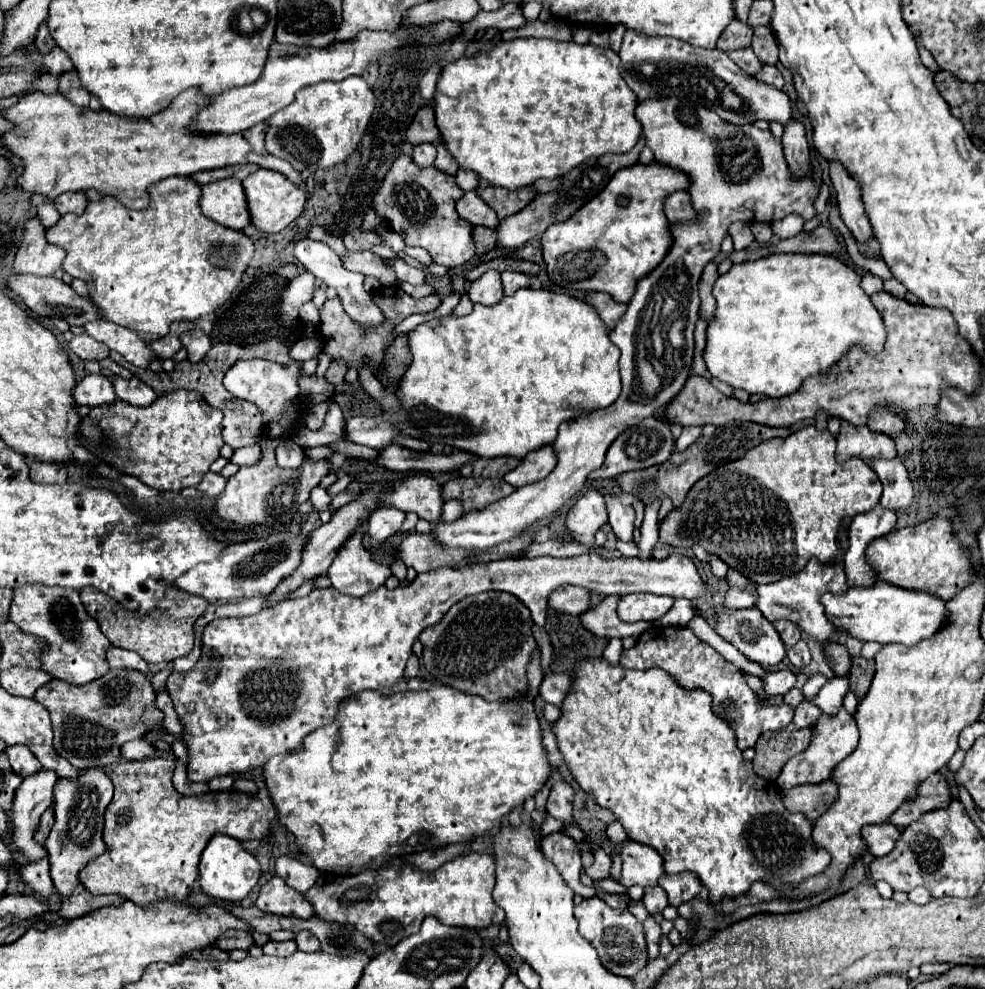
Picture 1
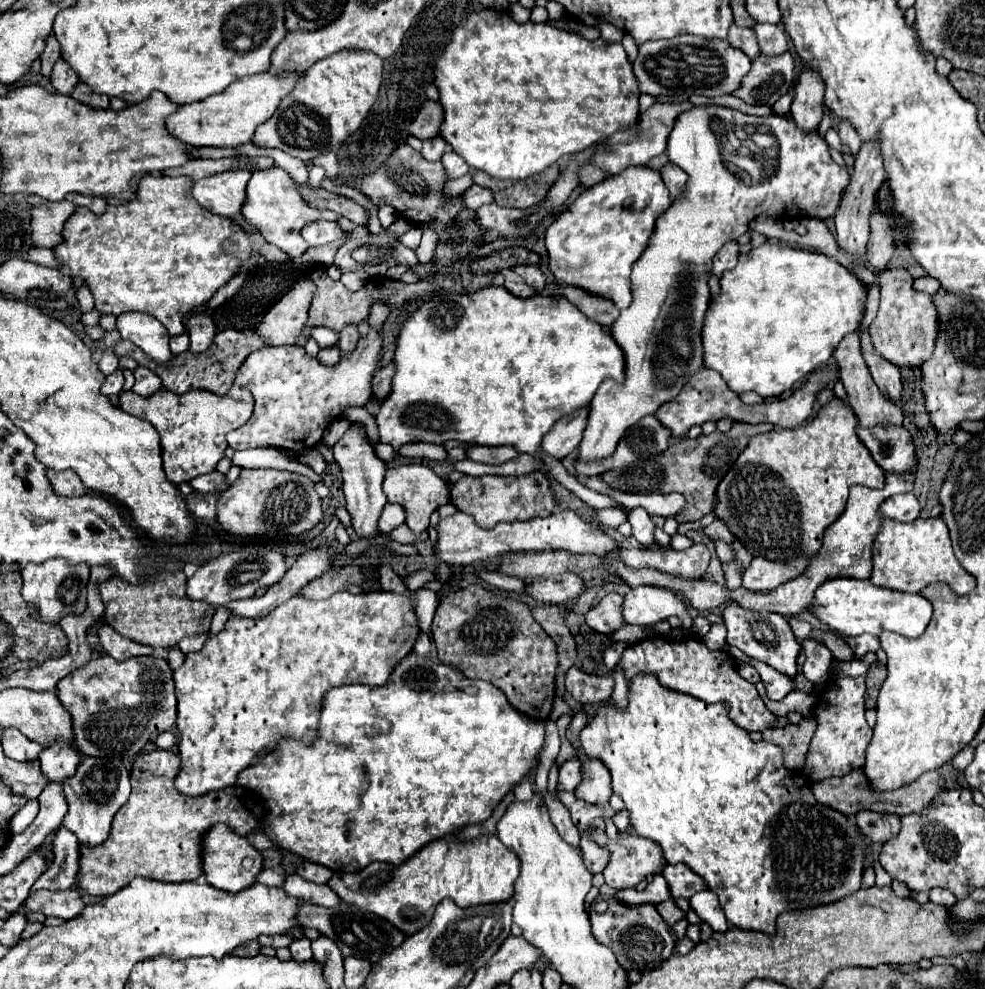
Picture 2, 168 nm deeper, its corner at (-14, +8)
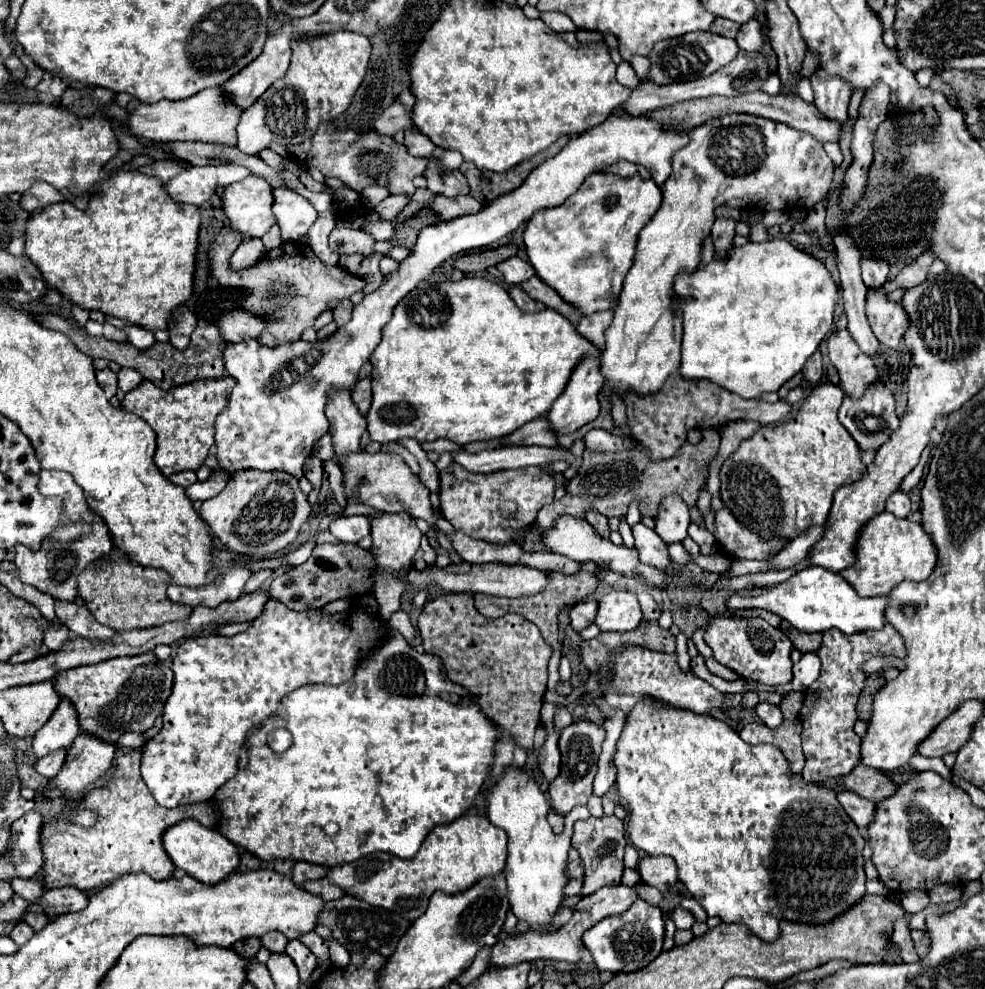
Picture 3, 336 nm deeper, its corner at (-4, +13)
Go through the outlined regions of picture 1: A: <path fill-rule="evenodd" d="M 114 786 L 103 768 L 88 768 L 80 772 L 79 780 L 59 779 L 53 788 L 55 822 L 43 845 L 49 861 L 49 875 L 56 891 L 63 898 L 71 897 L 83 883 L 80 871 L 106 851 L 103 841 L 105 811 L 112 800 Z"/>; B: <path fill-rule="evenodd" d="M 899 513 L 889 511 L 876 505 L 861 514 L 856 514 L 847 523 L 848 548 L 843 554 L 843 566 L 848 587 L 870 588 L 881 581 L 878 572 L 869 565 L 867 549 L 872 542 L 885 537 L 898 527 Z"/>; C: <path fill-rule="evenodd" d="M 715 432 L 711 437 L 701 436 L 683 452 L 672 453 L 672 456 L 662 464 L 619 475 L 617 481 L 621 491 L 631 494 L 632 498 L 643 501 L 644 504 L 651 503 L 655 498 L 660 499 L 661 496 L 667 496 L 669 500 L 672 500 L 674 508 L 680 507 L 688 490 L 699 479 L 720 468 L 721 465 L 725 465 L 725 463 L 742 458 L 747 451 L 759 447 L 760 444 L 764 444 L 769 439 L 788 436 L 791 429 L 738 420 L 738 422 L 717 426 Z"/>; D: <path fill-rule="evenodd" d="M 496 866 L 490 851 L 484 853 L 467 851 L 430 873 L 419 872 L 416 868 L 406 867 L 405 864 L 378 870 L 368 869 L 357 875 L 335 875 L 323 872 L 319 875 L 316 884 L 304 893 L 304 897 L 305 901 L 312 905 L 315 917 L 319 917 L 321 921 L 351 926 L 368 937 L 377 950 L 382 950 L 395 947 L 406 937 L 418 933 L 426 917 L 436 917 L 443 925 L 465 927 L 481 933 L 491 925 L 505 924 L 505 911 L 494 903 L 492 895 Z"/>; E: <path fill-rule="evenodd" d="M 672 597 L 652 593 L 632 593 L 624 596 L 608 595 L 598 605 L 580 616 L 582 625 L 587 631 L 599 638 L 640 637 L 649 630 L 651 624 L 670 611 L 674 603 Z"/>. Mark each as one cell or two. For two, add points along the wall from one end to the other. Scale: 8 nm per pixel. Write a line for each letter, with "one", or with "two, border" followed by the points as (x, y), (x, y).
A: one
B: one
C: one
D: one
E: two, border (621, 596), (616, 607), (620, 617), (627, 622), (651, 623)

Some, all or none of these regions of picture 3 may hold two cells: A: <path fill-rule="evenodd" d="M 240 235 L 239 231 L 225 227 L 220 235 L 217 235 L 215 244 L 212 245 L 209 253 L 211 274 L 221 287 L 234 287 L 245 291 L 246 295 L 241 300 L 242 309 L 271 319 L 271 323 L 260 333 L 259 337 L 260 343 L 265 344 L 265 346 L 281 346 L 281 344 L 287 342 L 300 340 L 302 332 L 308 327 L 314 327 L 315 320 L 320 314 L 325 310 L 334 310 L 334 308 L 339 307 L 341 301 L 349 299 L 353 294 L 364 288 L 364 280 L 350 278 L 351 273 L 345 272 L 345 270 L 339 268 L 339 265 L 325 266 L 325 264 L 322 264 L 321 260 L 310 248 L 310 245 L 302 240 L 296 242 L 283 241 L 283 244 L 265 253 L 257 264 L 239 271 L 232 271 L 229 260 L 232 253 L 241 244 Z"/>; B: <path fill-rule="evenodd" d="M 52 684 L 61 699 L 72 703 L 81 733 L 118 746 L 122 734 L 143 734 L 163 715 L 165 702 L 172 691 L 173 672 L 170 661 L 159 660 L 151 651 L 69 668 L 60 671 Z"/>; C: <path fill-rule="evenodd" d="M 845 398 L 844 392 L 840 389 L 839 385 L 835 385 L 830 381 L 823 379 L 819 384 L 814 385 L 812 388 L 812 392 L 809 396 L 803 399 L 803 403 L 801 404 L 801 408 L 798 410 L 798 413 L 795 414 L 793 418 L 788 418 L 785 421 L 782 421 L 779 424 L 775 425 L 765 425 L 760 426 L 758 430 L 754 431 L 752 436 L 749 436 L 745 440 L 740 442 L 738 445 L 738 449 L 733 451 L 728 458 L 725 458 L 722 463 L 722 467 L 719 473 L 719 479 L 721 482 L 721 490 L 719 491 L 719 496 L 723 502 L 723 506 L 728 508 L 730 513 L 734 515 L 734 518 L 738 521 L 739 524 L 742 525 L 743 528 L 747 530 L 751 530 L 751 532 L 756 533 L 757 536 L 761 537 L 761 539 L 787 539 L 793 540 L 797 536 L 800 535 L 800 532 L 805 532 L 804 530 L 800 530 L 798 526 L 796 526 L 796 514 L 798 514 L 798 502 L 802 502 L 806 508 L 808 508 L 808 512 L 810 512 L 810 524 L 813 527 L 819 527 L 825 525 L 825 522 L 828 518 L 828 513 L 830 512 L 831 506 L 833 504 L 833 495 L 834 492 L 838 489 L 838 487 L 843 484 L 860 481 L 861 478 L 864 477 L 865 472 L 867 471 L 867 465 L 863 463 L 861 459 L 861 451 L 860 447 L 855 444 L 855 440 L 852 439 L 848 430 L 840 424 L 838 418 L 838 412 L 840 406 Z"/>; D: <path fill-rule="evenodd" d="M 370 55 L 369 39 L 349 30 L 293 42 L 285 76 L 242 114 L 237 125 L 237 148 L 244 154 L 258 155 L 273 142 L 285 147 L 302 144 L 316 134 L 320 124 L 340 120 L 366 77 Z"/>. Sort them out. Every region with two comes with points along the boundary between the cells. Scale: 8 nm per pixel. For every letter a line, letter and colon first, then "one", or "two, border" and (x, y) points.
A: one
B: one
C: one
D: one

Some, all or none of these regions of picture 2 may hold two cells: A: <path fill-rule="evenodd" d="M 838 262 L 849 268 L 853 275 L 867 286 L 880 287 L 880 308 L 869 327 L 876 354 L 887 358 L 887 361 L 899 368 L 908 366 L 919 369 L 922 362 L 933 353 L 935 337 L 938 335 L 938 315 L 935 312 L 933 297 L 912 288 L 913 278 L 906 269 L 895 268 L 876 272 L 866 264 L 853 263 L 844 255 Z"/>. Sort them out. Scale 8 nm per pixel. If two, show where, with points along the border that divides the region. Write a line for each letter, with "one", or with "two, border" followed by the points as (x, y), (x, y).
A: one

